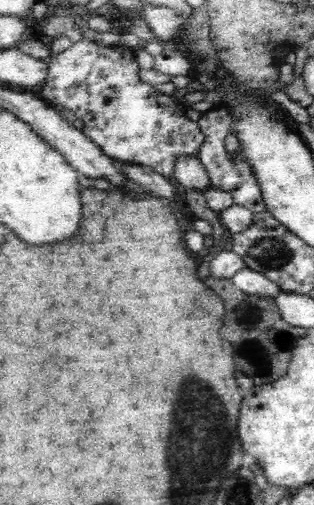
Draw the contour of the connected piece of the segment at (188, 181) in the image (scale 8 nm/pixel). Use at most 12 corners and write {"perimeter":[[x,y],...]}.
{"perimeter":[[174,153],[171,177],[185,189],[210,188],[196,155]]}

